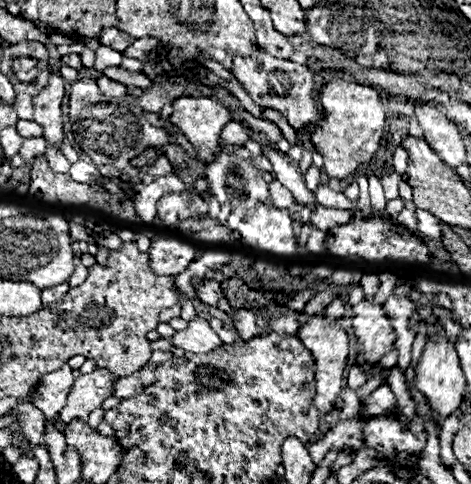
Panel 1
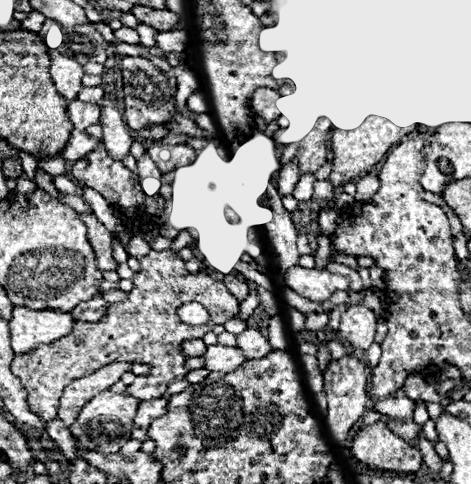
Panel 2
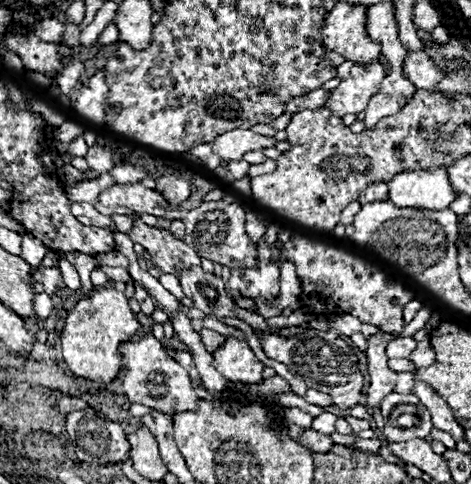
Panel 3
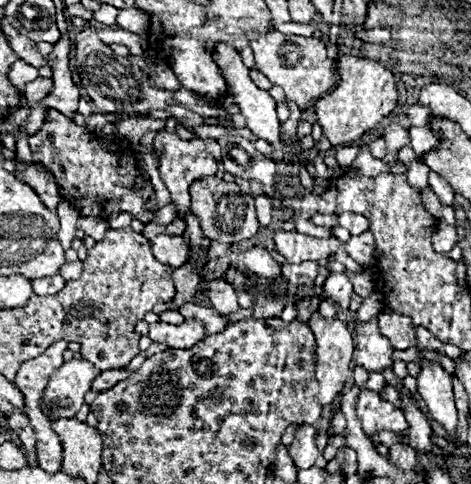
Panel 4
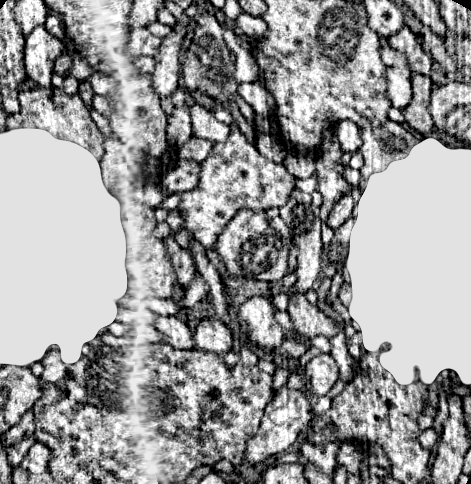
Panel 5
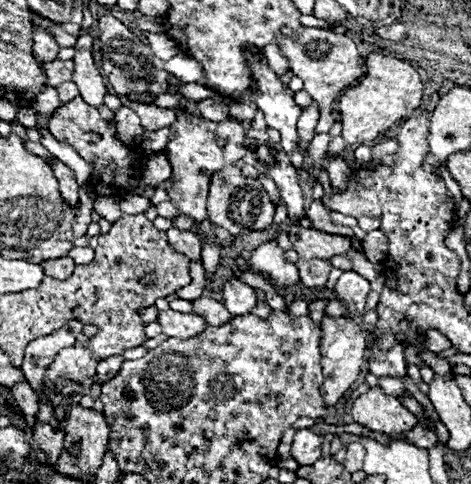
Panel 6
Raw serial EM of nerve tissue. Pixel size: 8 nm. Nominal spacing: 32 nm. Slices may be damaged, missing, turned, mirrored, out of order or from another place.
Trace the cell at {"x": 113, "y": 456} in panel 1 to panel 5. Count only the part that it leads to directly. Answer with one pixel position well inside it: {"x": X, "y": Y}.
{"x": 15, "y": 389}

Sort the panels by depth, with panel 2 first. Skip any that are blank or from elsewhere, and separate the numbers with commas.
2, 5, 6, 4, 3, 1

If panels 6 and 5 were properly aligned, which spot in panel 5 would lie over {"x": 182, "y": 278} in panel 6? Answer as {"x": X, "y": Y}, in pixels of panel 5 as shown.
{"x": 159, "y": 291}

